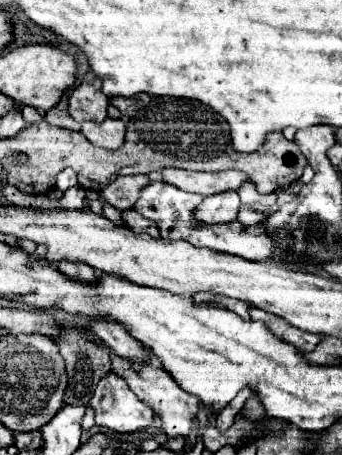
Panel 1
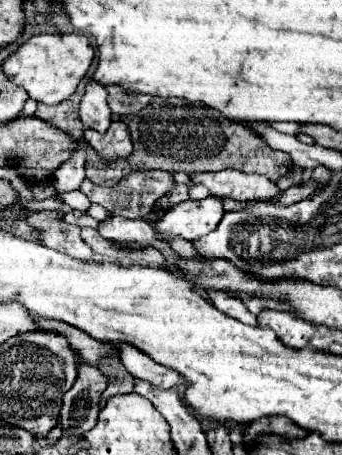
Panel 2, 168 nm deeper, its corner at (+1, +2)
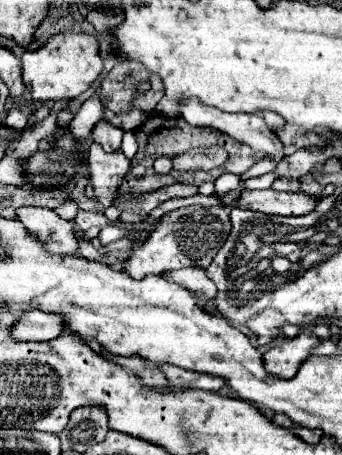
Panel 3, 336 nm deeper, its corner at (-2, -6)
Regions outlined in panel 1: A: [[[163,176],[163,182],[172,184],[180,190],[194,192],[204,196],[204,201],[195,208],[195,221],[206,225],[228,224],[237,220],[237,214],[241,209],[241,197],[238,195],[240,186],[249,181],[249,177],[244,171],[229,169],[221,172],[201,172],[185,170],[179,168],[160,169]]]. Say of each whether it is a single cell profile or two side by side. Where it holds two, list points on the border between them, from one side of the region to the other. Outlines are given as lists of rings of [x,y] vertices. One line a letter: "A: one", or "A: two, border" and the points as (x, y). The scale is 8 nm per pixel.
A: two, border (237, 191), (227, 189), (224, 192), (213, 193), (205, 197)

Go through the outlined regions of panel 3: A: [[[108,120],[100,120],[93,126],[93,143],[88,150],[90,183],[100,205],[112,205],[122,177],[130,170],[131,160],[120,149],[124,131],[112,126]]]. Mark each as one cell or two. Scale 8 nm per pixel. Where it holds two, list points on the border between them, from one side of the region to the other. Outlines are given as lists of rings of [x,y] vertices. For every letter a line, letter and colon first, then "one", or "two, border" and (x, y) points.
A: two, border (93, 142), (99, 143), (107, 150), (119, 149)

